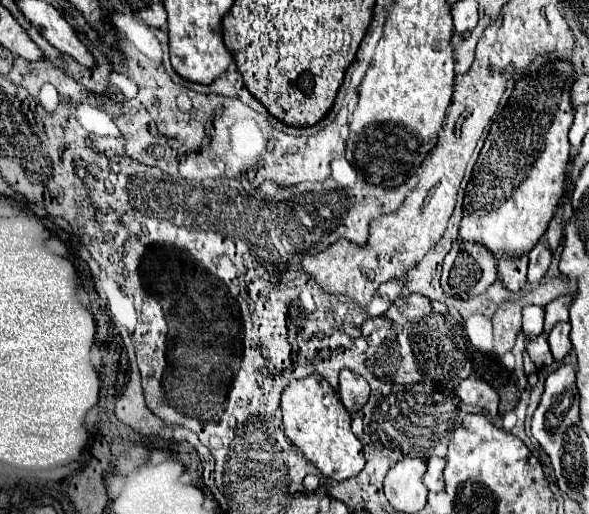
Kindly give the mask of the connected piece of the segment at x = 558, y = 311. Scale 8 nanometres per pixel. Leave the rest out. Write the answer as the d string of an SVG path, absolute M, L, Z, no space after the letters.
M561 296L559 300L553 300L549 306L545 306L545 336L553 328L553 324L561 320L569 320L569 306L573 302L573 296Z

